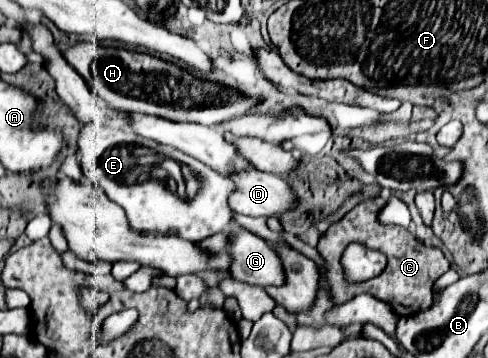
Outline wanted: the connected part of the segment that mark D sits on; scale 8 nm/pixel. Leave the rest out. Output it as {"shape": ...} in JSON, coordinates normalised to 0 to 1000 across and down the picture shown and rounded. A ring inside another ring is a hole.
{"shape":[[[514,469],[469,497],[486,514],[486,536],[469,547],[469,575],[486,598],[547,615],[609,587],[609,536],[576,492]]]}

